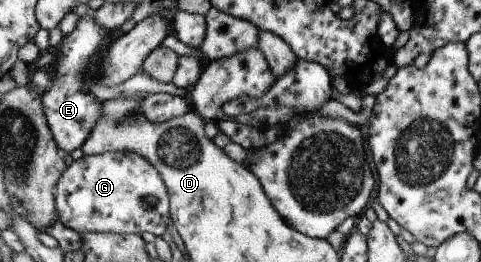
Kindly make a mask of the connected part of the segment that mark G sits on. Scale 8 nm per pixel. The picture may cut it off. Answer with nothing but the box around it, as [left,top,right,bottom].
[56,152,170,235]

